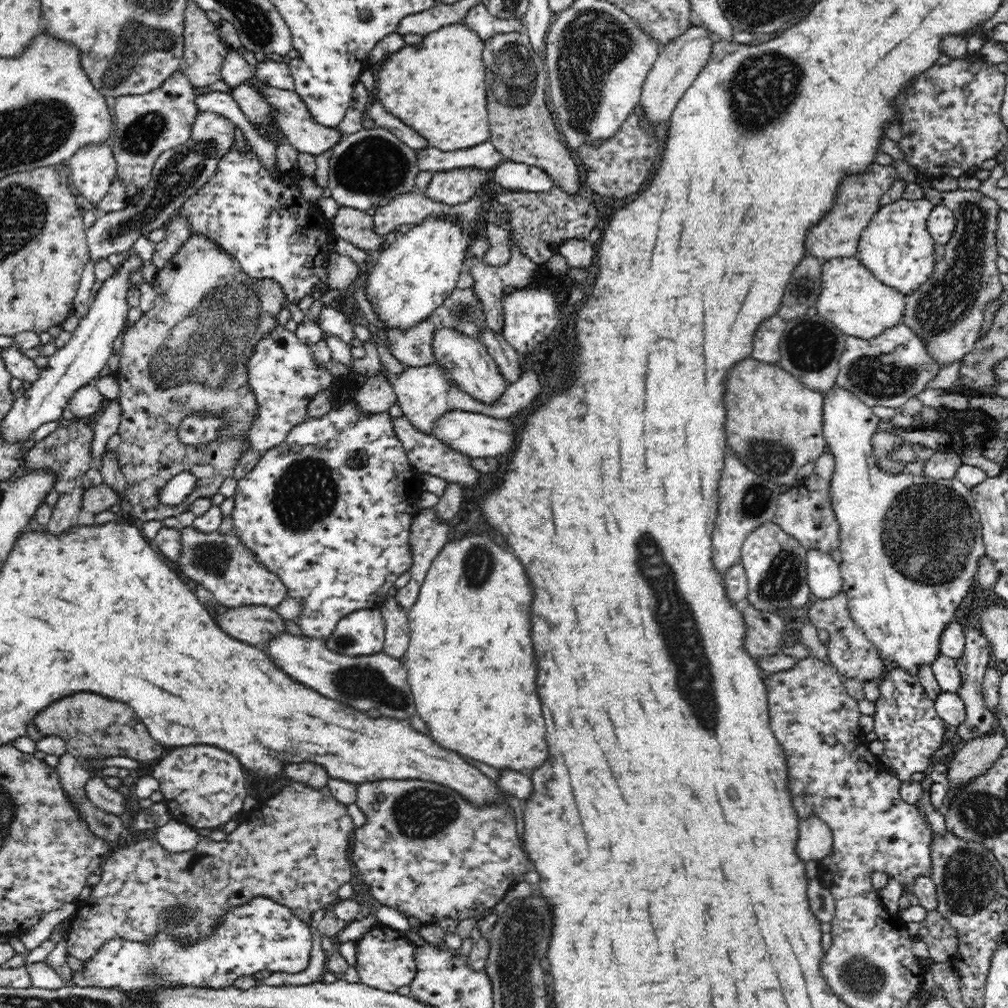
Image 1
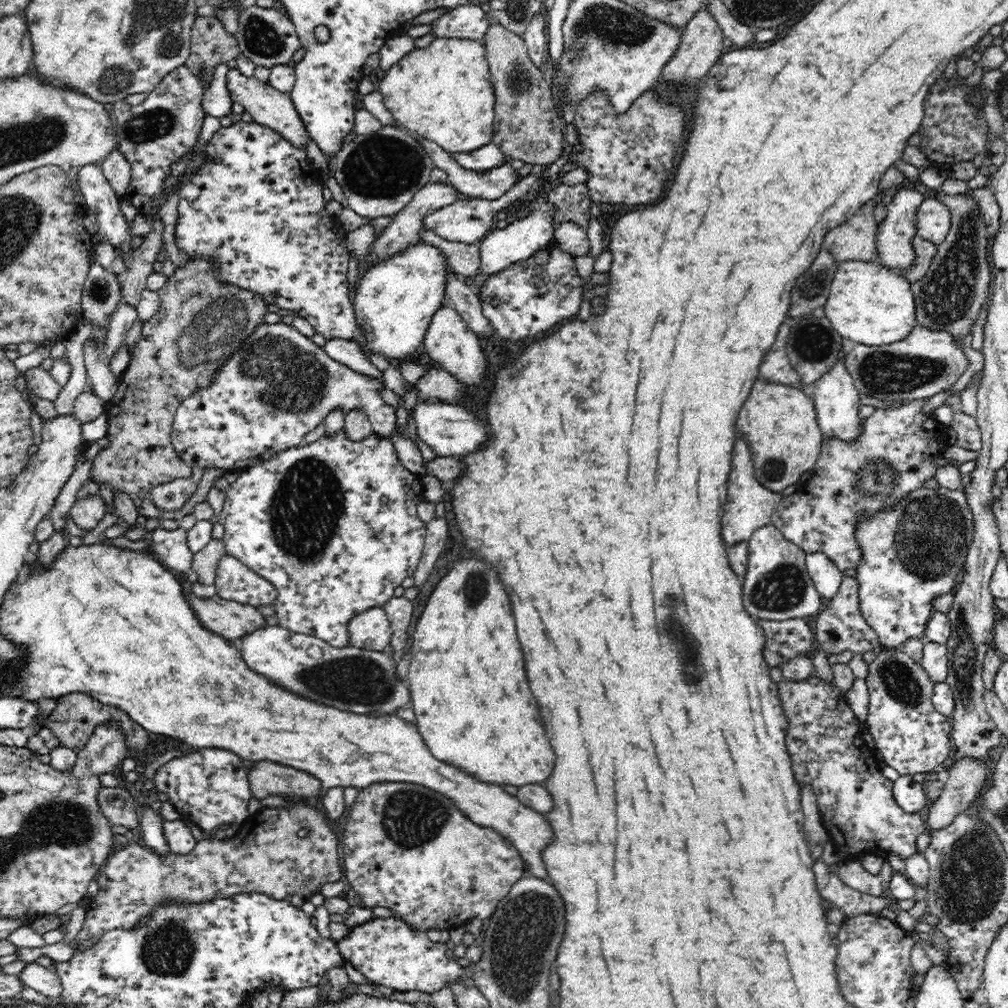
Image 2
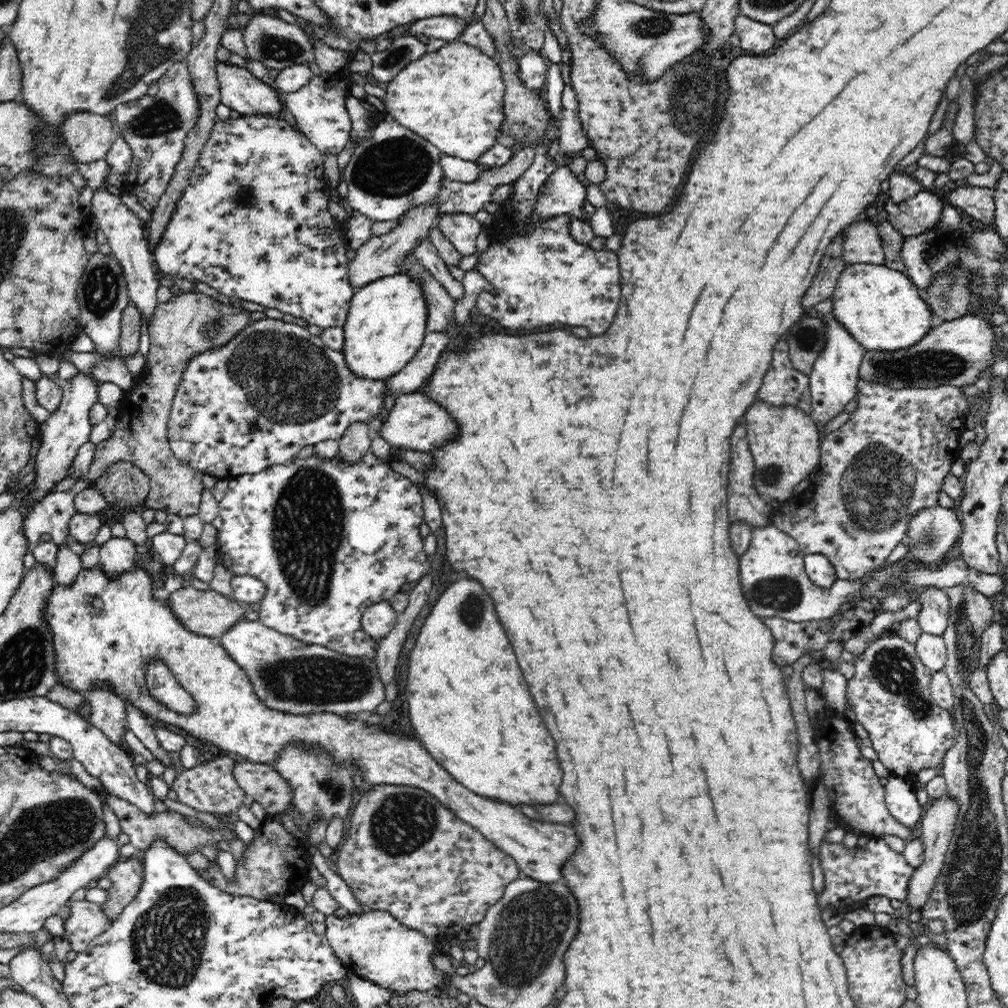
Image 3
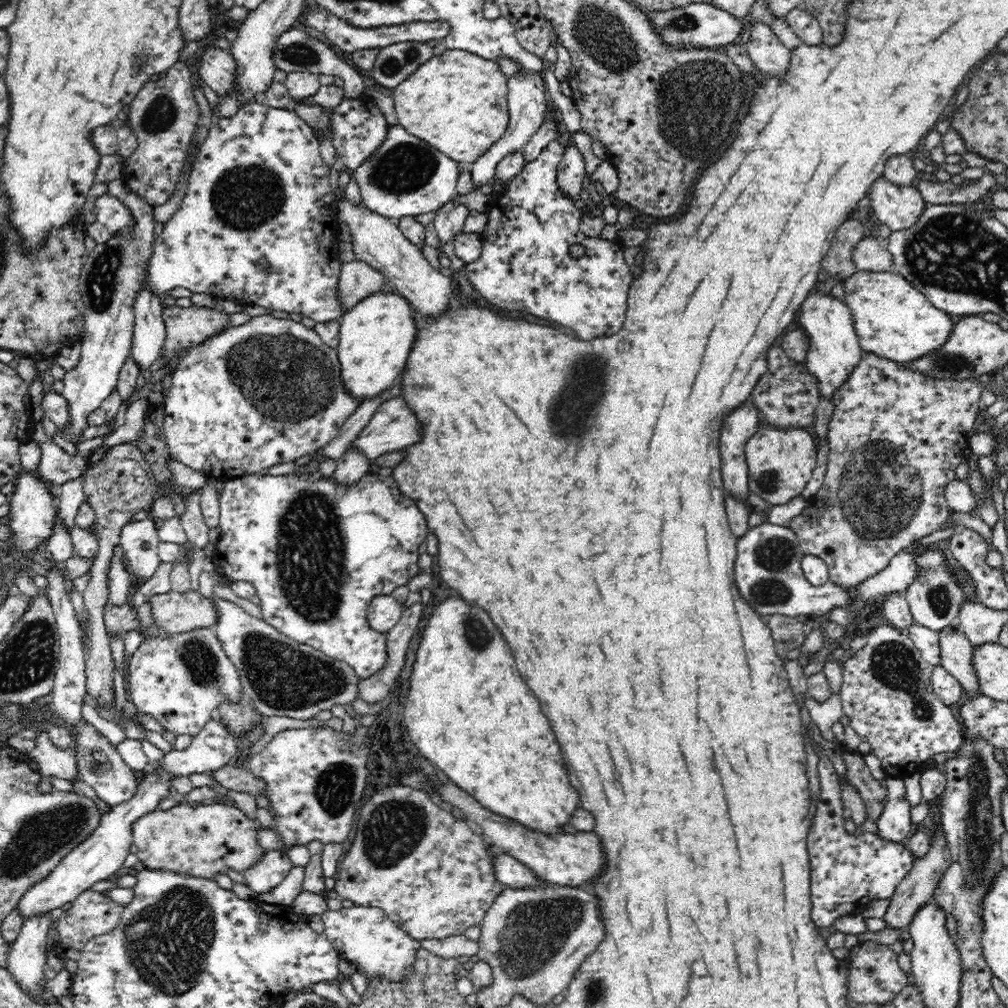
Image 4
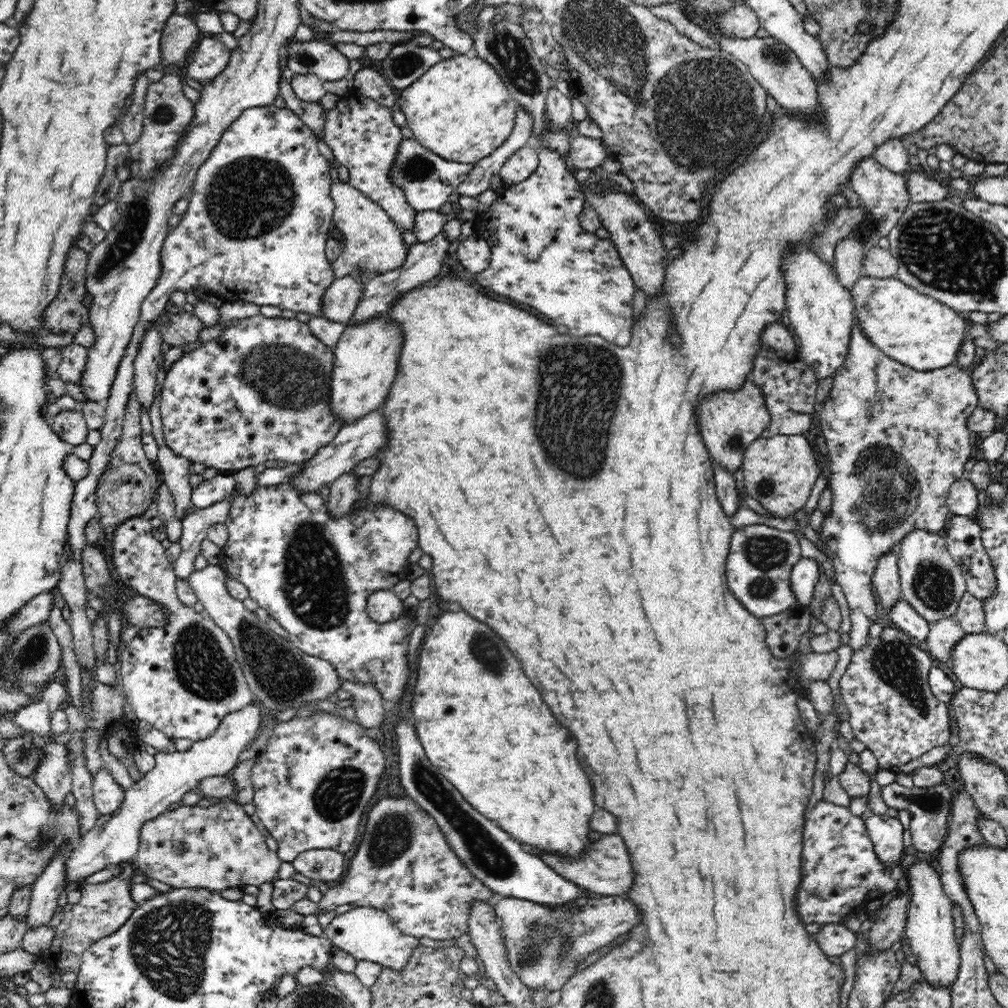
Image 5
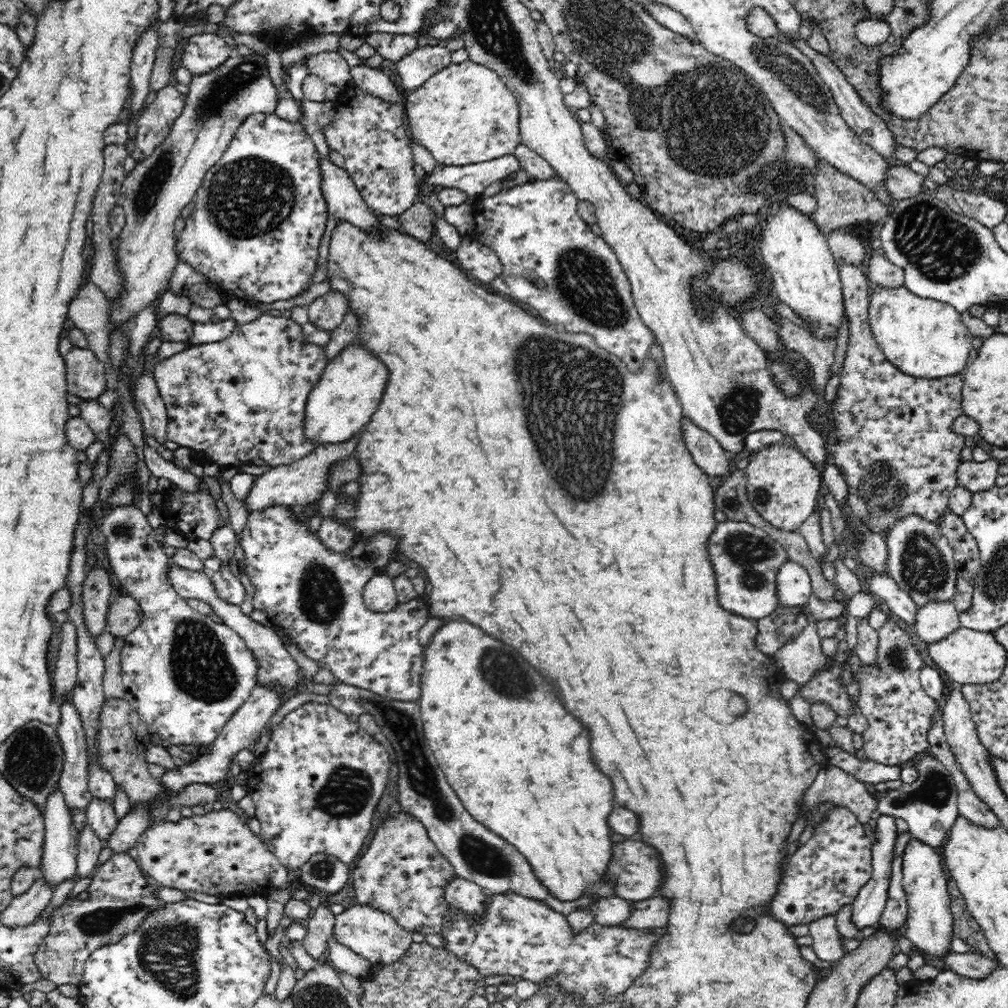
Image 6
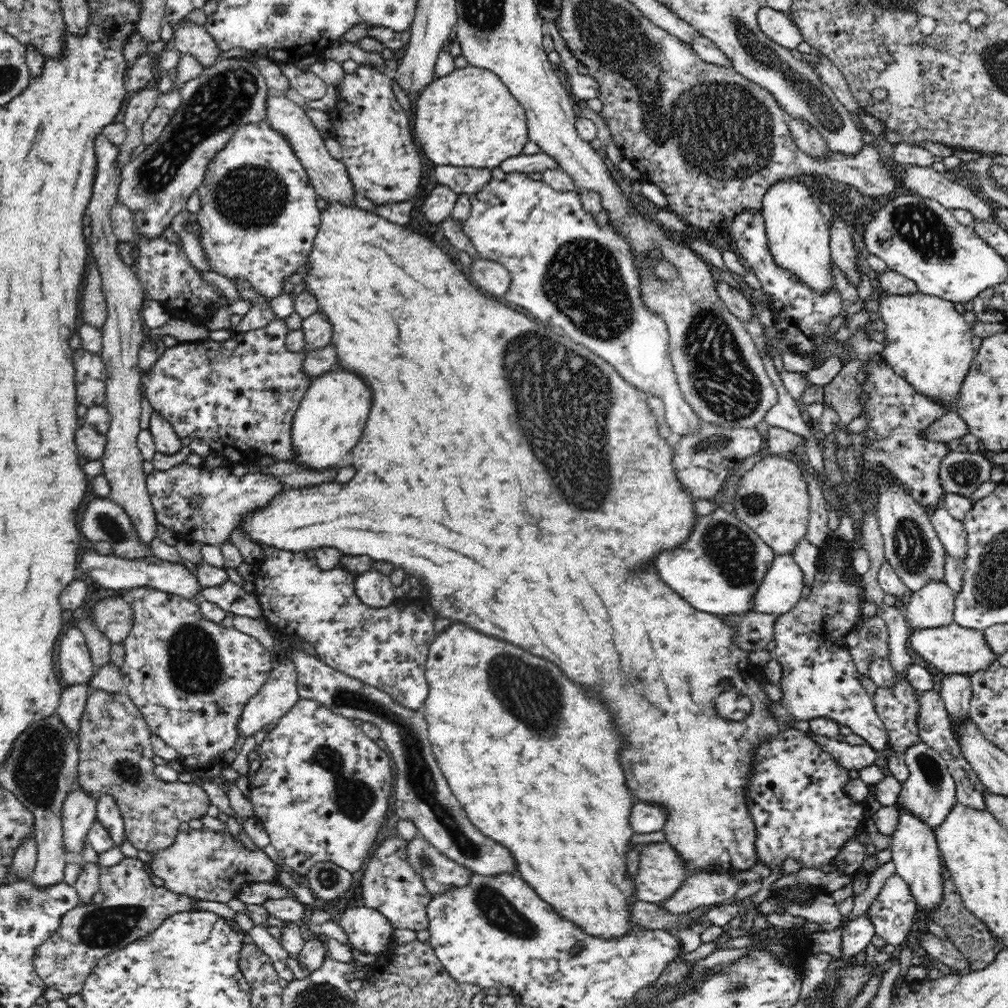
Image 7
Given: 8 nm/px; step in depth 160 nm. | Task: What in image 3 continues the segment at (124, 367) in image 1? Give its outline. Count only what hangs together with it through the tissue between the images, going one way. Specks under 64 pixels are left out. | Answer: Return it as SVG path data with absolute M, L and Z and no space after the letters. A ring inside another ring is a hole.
M203 293L173 295L168 302L159 303L149 322L150 346L143 377L124 390L118 406L118 424L112 436L97 445L87 474L90 486L101 478L109 464L130 461L148 478L151 487L141 510L164 511L182 519L199 514L201 496L205 490L202 477L205 475L190 469L173 456L167 435L170 408L182 372L192 356L226 344L250 323L248 311L224 305Z

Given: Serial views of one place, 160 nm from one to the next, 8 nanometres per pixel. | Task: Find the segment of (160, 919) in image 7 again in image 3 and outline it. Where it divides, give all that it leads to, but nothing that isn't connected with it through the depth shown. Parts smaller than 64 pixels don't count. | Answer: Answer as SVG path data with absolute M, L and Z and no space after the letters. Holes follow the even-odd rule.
M83 900L70 902L70 914L64 919L64 937L75 953L84 952L90 942L104 934L110 919L104 914L103 905Z

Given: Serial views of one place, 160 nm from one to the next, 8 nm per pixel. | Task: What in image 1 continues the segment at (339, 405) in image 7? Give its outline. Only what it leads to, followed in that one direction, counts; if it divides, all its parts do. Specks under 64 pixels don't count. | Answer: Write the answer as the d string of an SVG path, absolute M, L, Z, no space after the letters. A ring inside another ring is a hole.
M430 217L414 225L404 236L397 236L396 242L381 251L368 272L362 292L383 323L382 330L407 331L434 316L435 310L456 289L464 254L473 240L472 232L450 219Z

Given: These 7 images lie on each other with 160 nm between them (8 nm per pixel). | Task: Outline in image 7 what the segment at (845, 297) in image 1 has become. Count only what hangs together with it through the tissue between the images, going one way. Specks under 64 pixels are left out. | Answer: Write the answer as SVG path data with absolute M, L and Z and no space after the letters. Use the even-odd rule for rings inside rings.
M924 293L911 295L892 295L884 297L879 306L879 311L874 315L880 323L880 339L885 342L881 355L887 365L894 372L908 381L916 389L916 393L942 405L946 412L955 410L960 402L959 392L975 358L972 346L970 323L966 322L960 312L956 311L954 303L944 300L939 296Z

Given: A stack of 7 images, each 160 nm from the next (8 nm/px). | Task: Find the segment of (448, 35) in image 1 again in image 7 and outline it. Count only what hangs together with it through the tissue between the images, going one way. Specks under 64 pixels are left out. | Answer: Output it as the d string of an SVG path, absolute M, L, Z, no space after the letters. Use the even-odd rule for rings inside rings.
M469 64L464 69L454 69L449 75L434 79L423 91L424 92L418 96L418 102L416 102L413 137L416 138L416 142L420 144L420 148L424 150L424 154L426 154L435 165L492 169L496 168L496 166L501 166L506 159L524 154L522 150L524 150L524 146L526 146L526 143L529 141L525 110L518 103L518 100L514 99L508 87L506 87L496 73Z

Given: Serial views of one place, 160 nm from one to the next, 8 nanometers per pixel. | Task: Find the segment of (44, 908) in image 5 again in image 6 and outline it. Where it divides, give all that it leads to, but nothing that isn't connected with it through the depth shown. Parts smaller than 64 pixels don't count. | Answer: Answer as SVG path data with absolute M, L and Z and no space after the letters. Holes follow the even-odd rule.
M59 788L49 796L43 817L45 838L41 864L44 878L50 884L60 884L76 875L79 834Z

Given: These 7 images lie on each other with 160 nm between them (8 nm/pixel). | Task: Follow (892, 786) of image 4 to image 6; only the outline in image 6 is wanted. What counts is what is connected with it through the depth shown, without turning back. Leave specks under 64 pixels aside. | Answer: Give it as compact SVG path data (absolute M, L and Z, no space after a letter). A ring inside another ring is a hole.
M880 814L876 820L875 836L876 841L872 847L872 860L871 865L873 868L873 875L864 886L860 887L858 896L854 898L854 902L851 902L852 923L858 929L859 934L863 929L867 927L876 927L881 920L880 916L886 906L886 900L888 900L888 886L890 886L890 876L892 876L892 848L896 842L896 825L894 823L894 816L888 814Z

